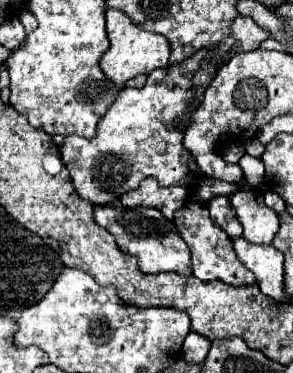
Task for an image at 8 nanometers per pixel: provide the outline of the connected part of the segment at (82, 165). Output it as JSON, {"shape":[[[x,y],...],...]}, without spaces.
{"shape":[[[202,51],[182,63],[176,63],[174,67],[168,67],[166,71],[156,69],[148,75],[142,89],[124,87],[98,121],[96,137],[64,137],[64,143],[60,145],[62,163],[70,171],[72,185],[82,199],[94,205],[110,205],[126,191],[138,189],[148,175],[158,177],[164,187],[188,185],[188,181],[200,177],[194,157],[182,145],[184,133],[174,131],[172,125],[182,117],[186,105],[190,105],[190,79],[206,57],[210,57],[210,53]]]}

